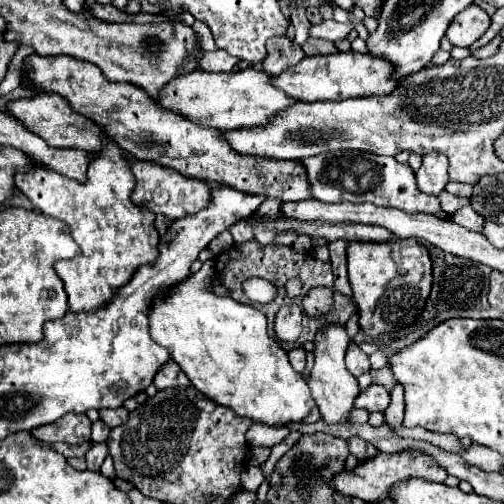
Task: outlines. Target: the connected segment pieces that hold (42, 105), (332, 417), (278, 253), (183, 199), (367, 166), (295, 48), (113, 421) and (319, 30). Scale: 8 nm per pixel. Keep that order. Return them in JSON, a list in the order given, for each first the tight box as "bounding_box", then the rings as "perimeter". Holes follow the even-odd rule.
[{"bounding_box":[8,94,104,154],"perimeter":[[[36,94],[32,98],[12,100],[8,104],[8,114],[14,116],[16,120],[22,120],[22,124],[30,132],[40,136],[54,148],[76,148],[88,154],[100,152],[100,134],[104,134],[104,130],[98,124],[92,124],[92,120],[88,120],[86,116],[76,114],[68,106],[68,102],[58,94]]]},{"bounding_box":[308,322,360,424],"perimeter":[[[324,322],[318,328],[318,334],[314,338],[314,368],[310,370],[310,380],[308,386],[312,390],[314,402],[324,418],[326,424],[336,424],[336,422],[346,422],[348,412],[354,408],[354,400],[360,392],[358,382],[350,372],[346,372],[346,366],[342,364],[342,356],[346,354],[346,348],[350,344],[350,336],[346,334],[346,328],[336,322]]]},{"bounding_box":[216,240,334,334],"perimeter":[[[250,240],[246,244],[234,244],[232,248],[224,250],[222,254],[216,256],[216,272],[220,274],[222,278],[222,284],[230,290],[230,296],[236,298],[238,302],[244,302],[244,304],[252,304],[254,308],[258,308],[260,312],[266,314],[268,318],[268,332],[274,334],[274,316],[276,312],[280,310],[280,306],[284,304],[300,304],[300,298],[292,300],[286,296],[286,290],[284,290],[284,284],[298,276],[302,282],[304,282],[304,296],[308,294],[310,288],[316,288],[316,286],[324,286],[324,288],[330,288],[334,290],[334,276],[332,276],[332,268],[330,268],[330,262],[322,262],[318,258],[314,258],[311,254],[303,254],[302,252],[296,252],[292,246],[280,246],[280,244],[268,244],[268,246],[262,246],[258,244],[256,240]],[[252,276],[258,276],[258,278],[266,278],[268,282],[272,282],[278,290],[278,296],[274,298],[274,302],[270,304],[256,304],[256,302],[250,302],[244,292],[242,292],[242,282],[252,278]]]},{"bounding_box":[130,160,210,220],"perimeter":[[[134,160],[130,164],[130,168],[132,168],[132,174],[136,176],[136,188],[134,188],[132,200],[136,204],[142,204],[146,210],[150,210],[154,214],[162,214],[162,216],[176,220],[176,218],[182,218],[186,214],[194,214],[202,206],[210,204],[210,188],[202,180],[180,176],[172,168],[162,168],[154,162]]]},{"bounding_box":[300,150,446,216],"perimeter":[[[338,150],[322,152],[310,158],[302,158],[300,164],[306,168],[306,178],[312,188],[312,196],[322,202],[372,202],[376,206],[392,206],[404,212],[426,212],[446,216],[436,196],[422,194],[416,188],[414,172],[408,164],[400,164],[390,156],[376,156],[360,150]]]},{"bounding_box":[262,36,304,76],"perimeter":[[[276,36],[266,42],[266,56],[262,60],[262,70],[270,76],[296,66],[304,58],[302,48],[288,36]]]},{"bounding_box":[100,406,128,428],"perimeter":[[[124,406],[114,408],[114,410],[100,410],[100,420],[104,420],[110,428],[122,426],[128,420],[128,410]]]},{"bounding_box":[310,20,352,42],"perimeter":[[[324,20],[324,22],[310,28],[310,36],[312,38],[324,38],[324,40],[330,40],[330,42],[338,42],[338,40],[346,38],[346,34],[350,30],[352,30],[350,22],[340,24],[336,20]]]}]

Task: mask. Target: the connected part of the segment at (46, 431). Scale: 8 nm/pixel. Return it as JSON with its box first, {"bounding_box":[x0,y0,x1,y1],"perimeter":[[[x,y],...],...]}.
{"bounding_box":[32,414,90,444],"perimeter":[[[66,414],[60,420],[56,420],[54,424],[44,424],[40,428],[34,428],[32,434],[40,440],[40,442],[66,442],[66,444],[82,444],[86,440],[90,440],[90,420],[86,414]]]}

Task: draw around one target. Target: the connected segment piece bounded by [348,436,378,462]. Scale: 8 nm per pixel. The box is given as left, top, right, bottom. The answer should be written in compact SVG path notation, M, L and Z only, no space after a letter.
M358 436L350 438L348 444L350 444L350 452L352 452L360 462L362 462L364 458L370 458L370 456L374 456L374 454L378 452L370 442L362 442Z

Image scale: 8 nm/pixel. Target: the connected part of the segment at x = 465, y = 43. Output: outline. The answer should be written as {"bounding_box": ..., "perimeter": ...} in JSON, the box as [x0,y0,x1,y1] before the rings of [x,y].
{"bounding_box":[446,4,490,48],"perimeter":[[[470,4],[466,10],[462,10],[462,14],[458,14],[448,30],[446,30],[446,38],[452,42],[452,46],[462,46],[468,48],[472,46],[490,26],[490,16],[476,4]]]}

